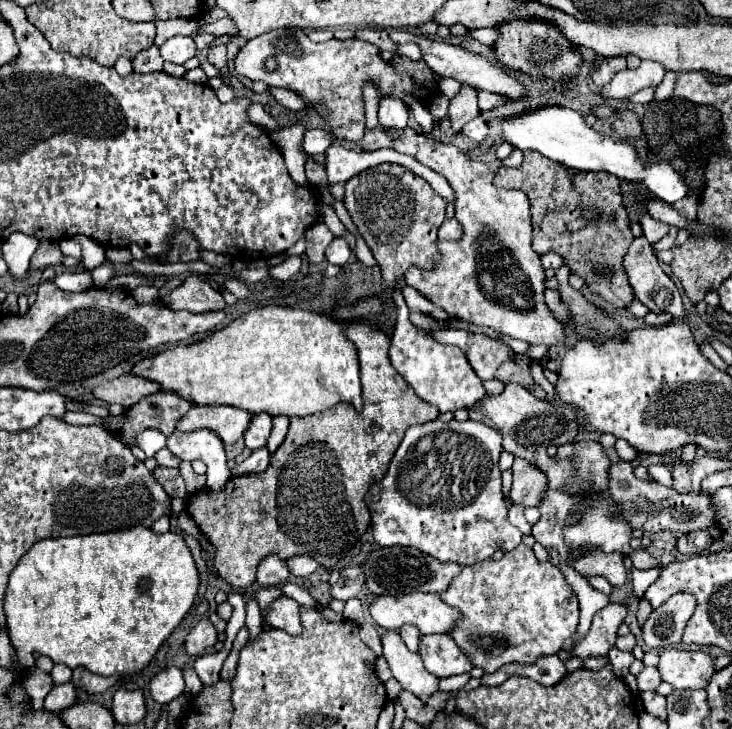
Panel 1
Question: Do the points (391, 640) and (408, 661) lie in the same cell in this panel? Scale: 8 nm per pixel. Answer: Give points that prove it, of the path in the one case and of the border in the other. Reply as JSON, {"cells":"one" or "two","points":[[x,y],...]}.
{"cells":"one","points":[[395,654]]}

